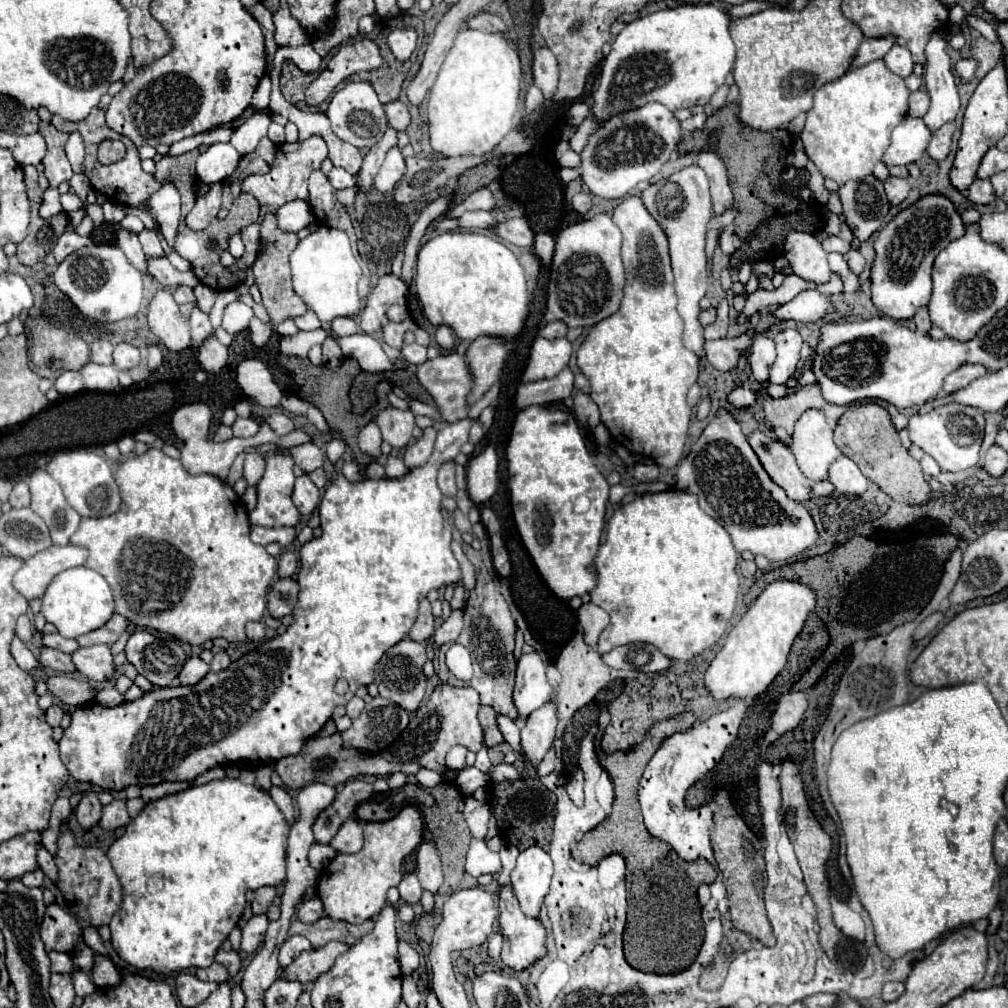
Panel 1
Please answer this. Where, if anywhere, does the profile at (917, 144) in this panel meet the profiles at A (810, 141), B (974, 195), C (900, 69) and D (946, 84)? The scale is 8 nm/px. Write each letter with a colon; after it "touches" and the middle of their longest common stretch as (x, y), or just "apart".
A: touches (890, 136)
B: apart
C: apart
D: touches (926, 126)

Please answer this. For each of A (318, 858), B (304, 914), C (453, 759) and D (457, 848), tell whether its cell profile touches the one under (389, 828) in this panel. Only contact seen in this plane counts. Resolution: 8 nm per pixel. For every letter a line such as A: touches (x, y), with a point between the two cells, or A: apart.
A: touches (329, 863)
B: touches (322, 904)
C: apart
D: touches (423, 819)

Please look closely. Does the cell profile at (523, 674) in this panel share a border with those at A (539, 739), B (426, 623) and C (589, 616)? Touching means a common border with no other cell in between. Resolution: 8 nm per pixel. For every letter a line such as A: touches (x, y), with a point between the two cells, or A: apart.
A: touches (533, 711)
B: apart
C: apart

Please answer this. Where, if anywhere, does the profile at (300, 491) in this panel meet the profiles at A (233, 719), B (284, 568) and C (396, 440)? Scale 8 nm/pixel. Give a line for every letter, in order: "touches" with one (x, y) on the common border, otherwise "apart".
A: touches (320, 500)
B: apart
C: apart

